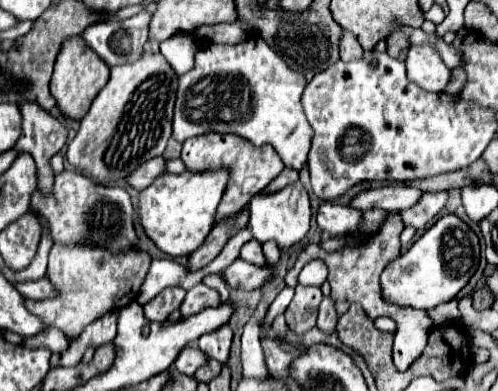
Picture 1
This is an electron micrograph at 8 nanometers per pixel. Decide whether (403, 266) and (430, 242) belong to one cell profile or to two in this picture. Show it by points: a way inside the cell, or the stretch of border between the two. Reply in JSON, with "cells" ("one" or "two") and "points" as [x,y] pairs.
{"cells":"one","points":[[415,253]]}

